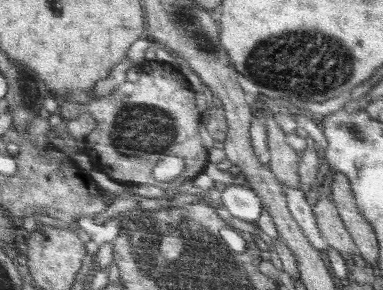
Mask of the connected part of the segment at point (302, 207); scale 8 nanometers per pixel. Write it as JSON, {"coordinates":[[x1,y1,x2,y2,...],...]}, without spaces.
{"coordinates":[[282,185,282,187,284,187,288,209,302,230,302,233,307,237,309,244,318,252,326,252,329,245,321,236,315,215,313,214,313,208,308,204,305,193,300,189,287,187,287,185]]}

